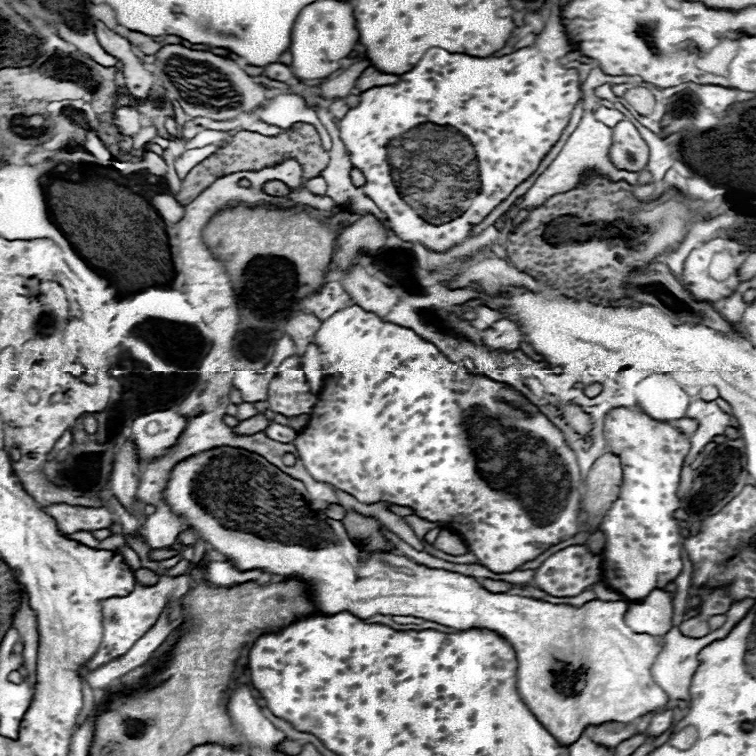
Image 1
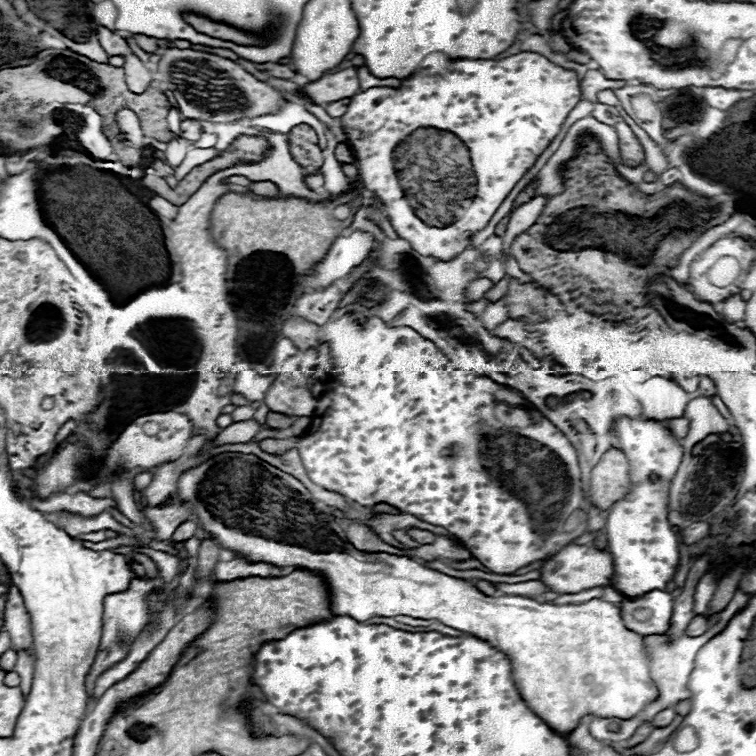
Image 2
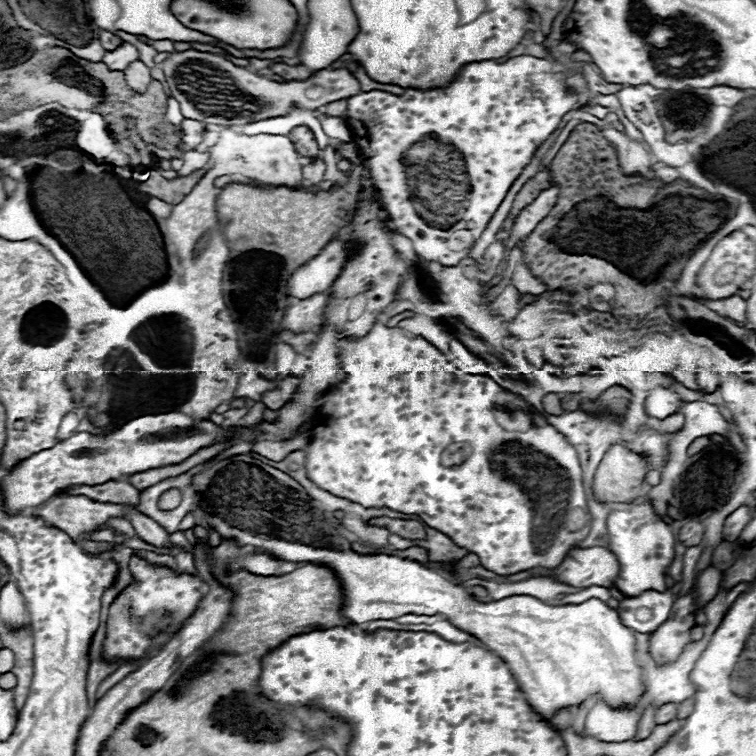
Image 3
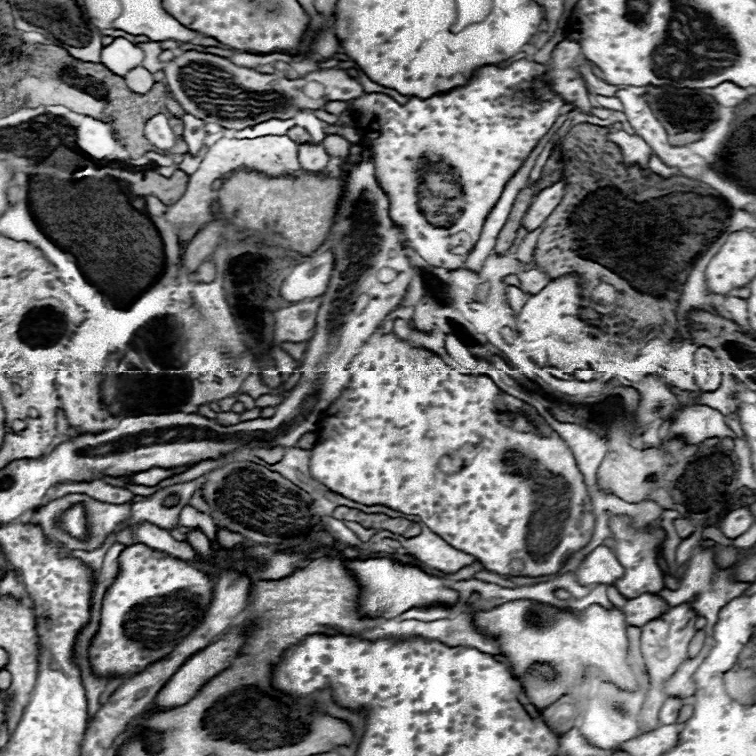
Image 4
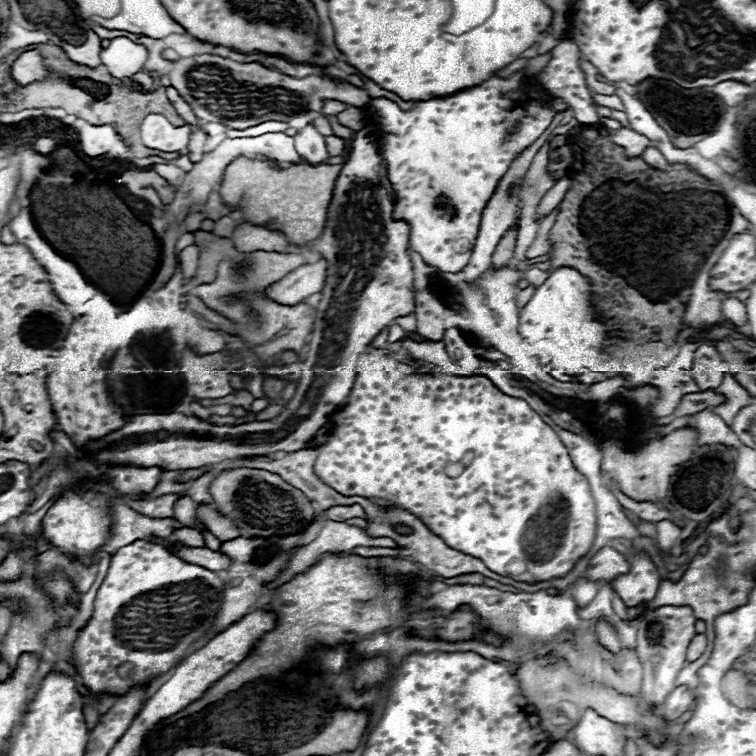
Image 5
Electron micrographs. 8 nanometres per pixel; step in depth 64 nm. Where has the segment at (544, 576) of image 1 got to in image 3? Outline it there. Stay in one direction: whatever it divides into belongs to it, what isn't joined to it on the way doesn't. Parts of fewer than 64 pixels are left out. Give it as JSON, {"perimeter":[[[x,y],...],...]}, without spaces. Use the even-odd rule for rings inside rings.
{"perimeter":[[[594,546],[586,550],[572,550],[562,566],[550,574],[556,574],[562,582],[574,588],[588,586],[612,586],[620,574],[620,564],[616,556],[604,548]]]}

